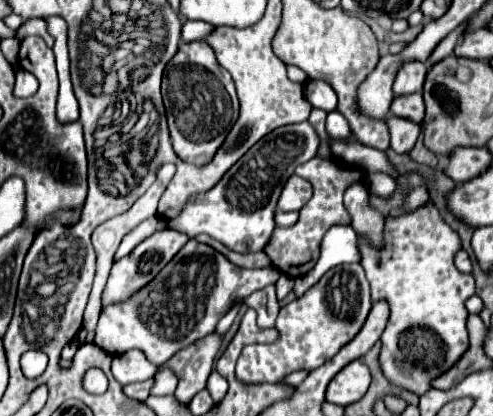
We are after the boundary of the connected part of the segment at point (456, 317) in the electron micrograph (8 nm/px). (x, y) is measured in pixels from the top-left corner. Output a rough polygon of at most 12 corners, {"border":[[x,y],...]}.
{"border":[[389,198],[383,246],[359,236],[371,302],[389,304],[381,370],[423,396],[469,350],[461,238],[433,198]]}

